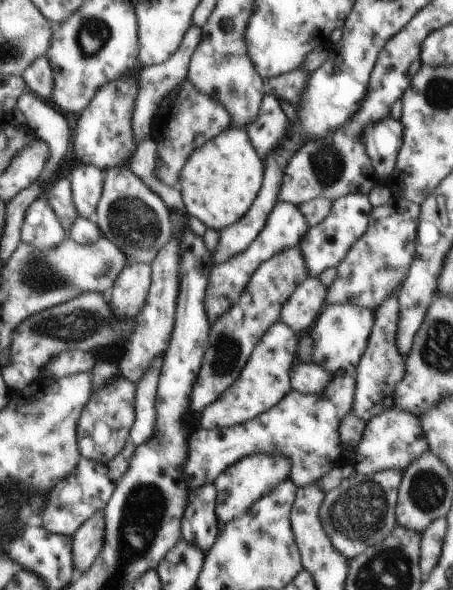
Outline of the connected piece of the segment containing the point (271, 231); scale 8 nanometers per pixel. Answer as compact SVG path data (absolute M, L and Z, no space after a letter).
M278 201L271 214L269 214L269 218L267 218L267 224L259 232L259 236L249 244L247 250L233 256L233 258L229 258L223 264L214 264L212 266L211 272L208 274L209 284L204 298L205 310L210 324L217 322L222 314L225 314L232 305L239 302L241 293L250 281L251 275L263 262L273 258L275 254L291 248L291 246L300 244L309 229L310 226L298 206Z

